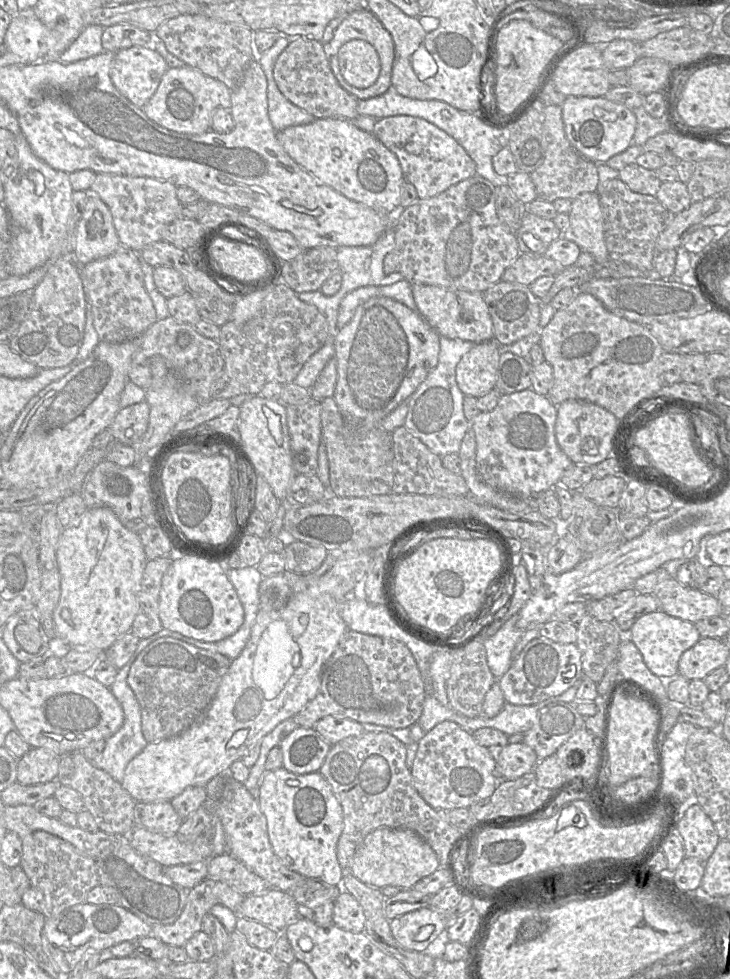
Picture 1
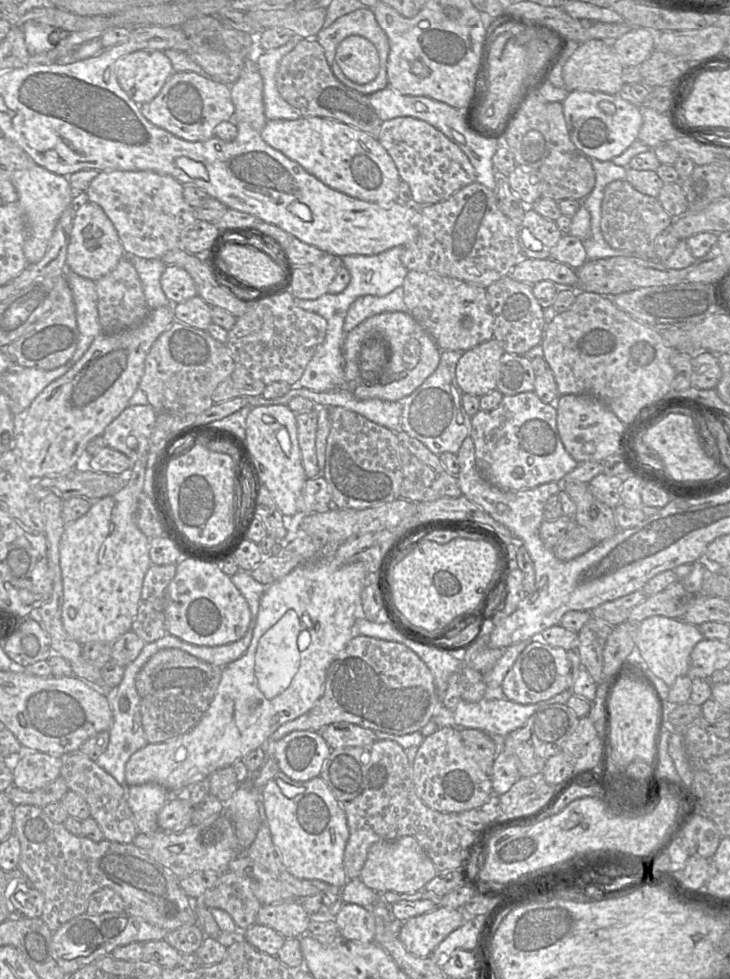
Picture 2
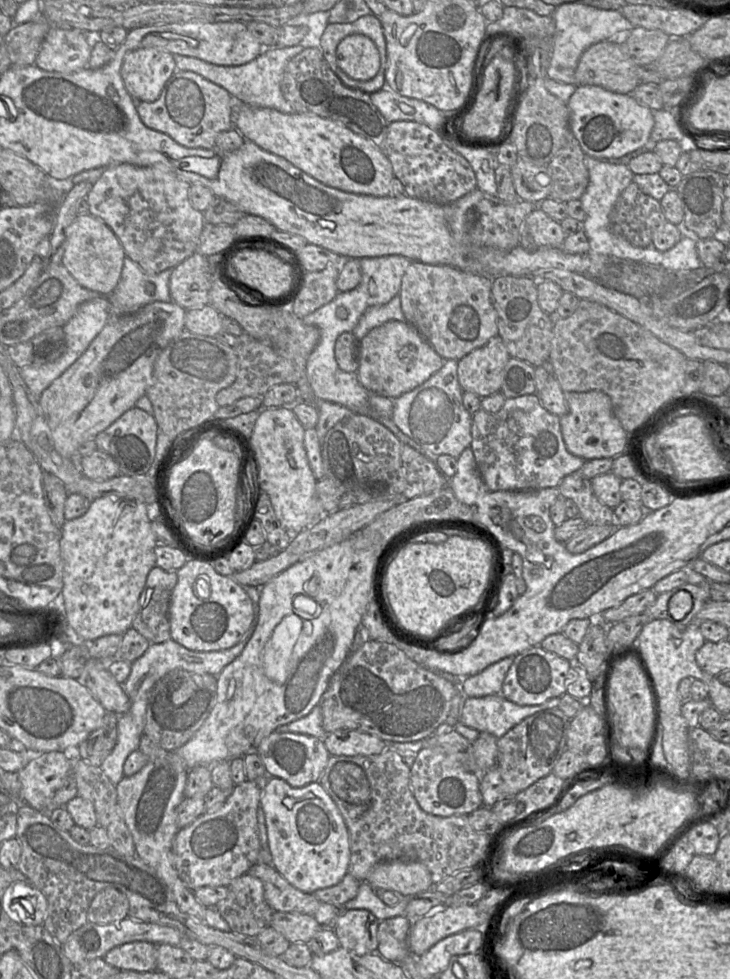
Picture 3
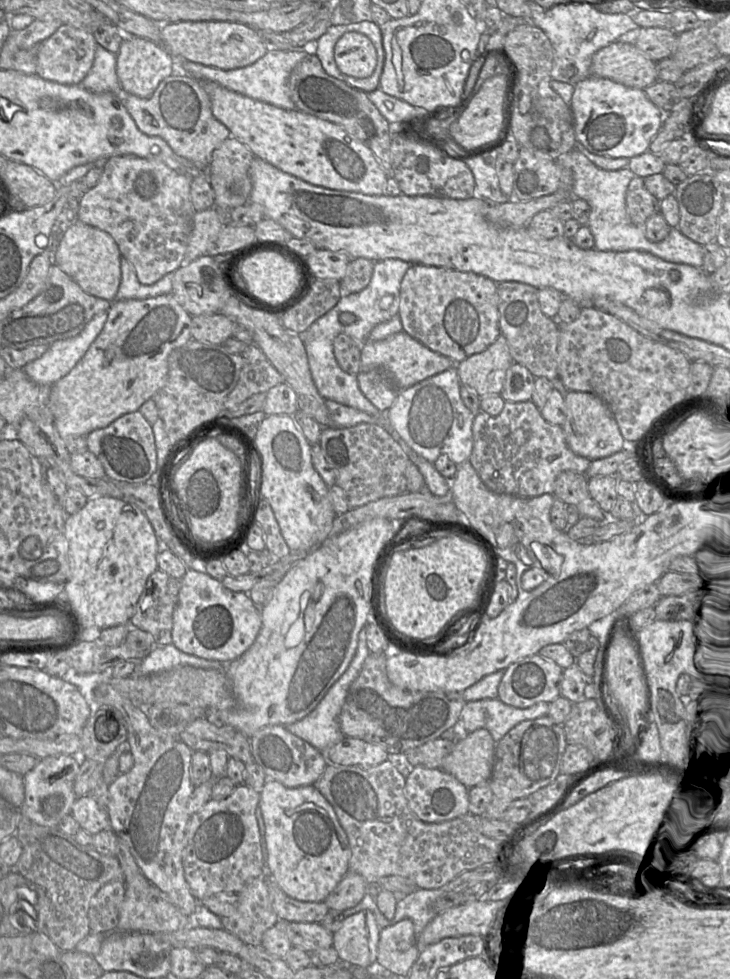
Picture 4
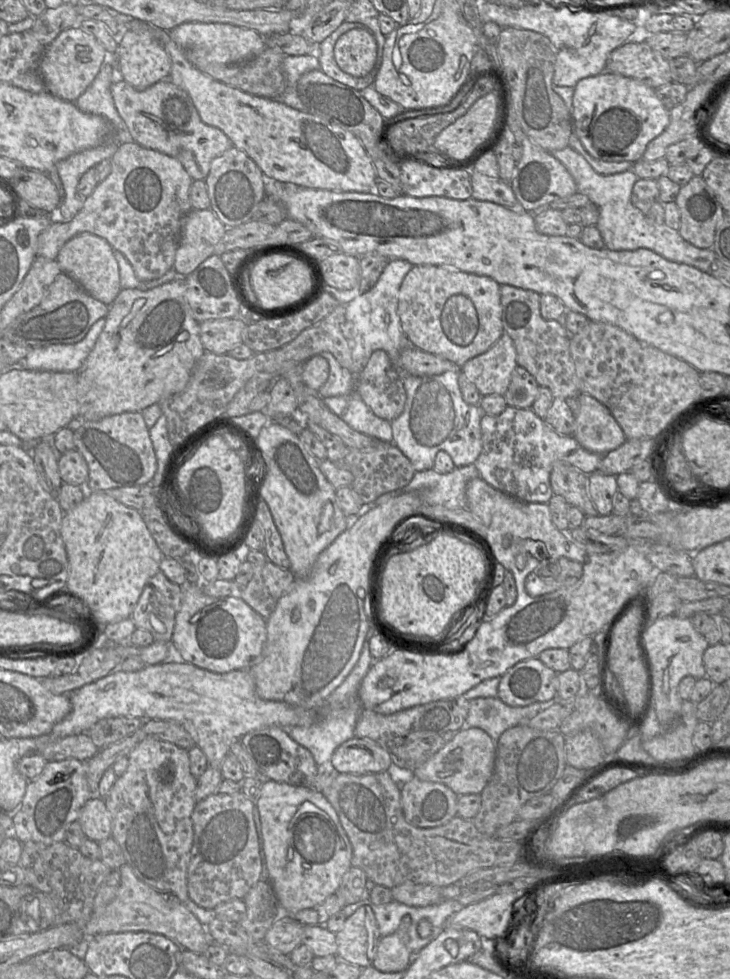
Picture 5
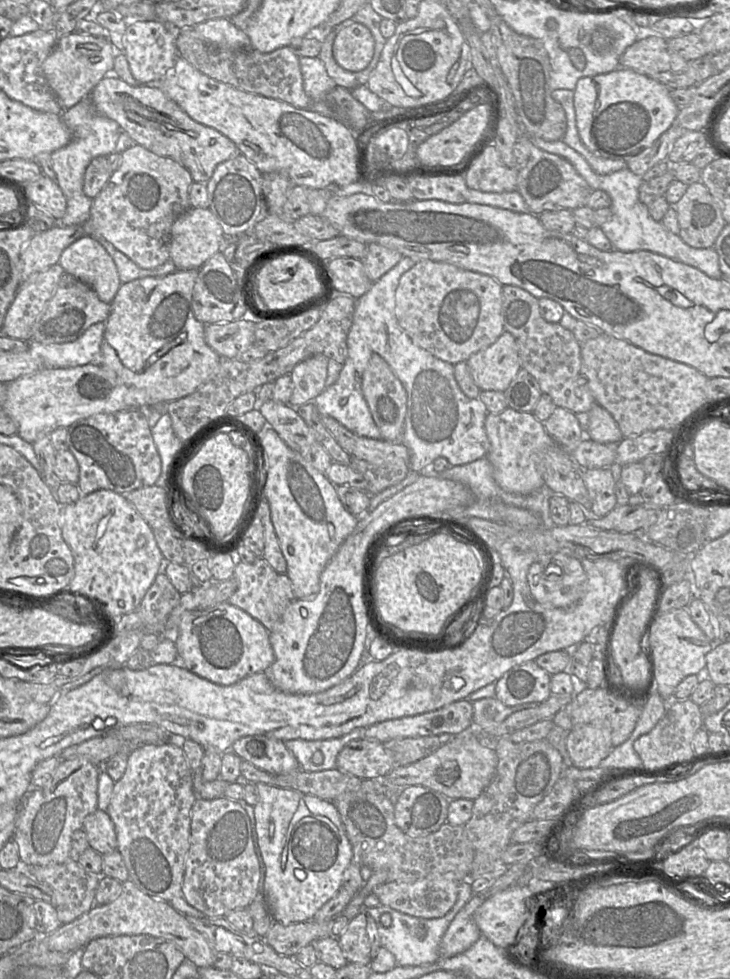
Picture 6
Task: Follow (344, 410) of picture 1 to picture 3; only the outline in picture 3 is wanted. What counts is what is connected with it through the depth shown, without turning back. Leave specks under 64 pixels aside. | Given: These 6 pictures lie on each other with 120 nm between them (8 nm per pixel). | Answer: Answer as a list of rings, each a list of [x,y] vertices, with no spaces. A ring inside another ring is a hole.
[[[391,320],[372,329],[359,341],[359,367],[356,374],[360,384],[370,394],[379,394],[390,399],[396,399],[427,381],[441,369],[444,361],[412,325],[406,321]]]

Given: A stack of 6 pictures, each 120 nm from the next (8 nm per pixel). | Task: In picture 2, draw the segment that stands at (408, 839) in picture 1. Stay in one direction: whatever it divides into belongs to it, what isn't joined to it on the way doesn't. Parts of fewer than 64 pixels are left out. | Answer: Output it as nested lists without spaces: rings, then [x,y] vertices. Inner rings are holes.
[[[404,836],[371,845],[359,878],[368,888],[377,893],[391,891],[406,894],[424,889],[425,885],[437,874],[435,865],[418,841],[412,836]]]

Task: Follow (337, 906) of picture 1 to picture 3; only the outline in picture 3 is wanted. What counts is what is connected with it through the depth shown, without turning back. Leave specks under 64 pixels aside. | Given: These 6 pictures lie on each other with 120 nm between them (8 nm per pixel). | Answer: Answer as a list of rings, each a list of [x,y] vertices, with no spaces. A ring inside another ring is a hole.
[[[351,909],[341,915],[333,929],[339,946],[363,956],[377,951],[378,920],[367,910]]]

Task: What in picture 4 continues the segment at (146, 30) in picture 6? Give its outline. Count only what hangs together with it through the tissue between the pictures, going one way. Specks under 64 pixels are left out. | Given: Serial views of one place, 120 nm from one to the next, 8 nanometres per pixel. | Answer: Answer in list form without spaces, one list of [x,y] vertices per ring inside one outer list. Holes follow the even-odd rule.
[[[126,36],[116,54],[116,72],[122,92],[139,98],[150,98],[159,83],[176,71],[176,58],[163,45],[141,37]]]

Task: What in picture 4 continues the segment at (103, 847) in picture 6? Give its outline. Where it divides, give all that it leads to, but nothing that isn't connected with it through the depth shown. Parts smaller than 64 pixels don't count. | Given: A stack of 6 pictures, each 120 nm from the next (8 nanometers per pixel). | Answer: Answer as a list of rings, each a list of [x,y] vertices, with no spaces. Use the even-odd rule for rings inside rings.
[[[91,795],[77,797],[72,806],[71,815],[81,829],[90,835],[110,829],[107,809],[101,808]]]

